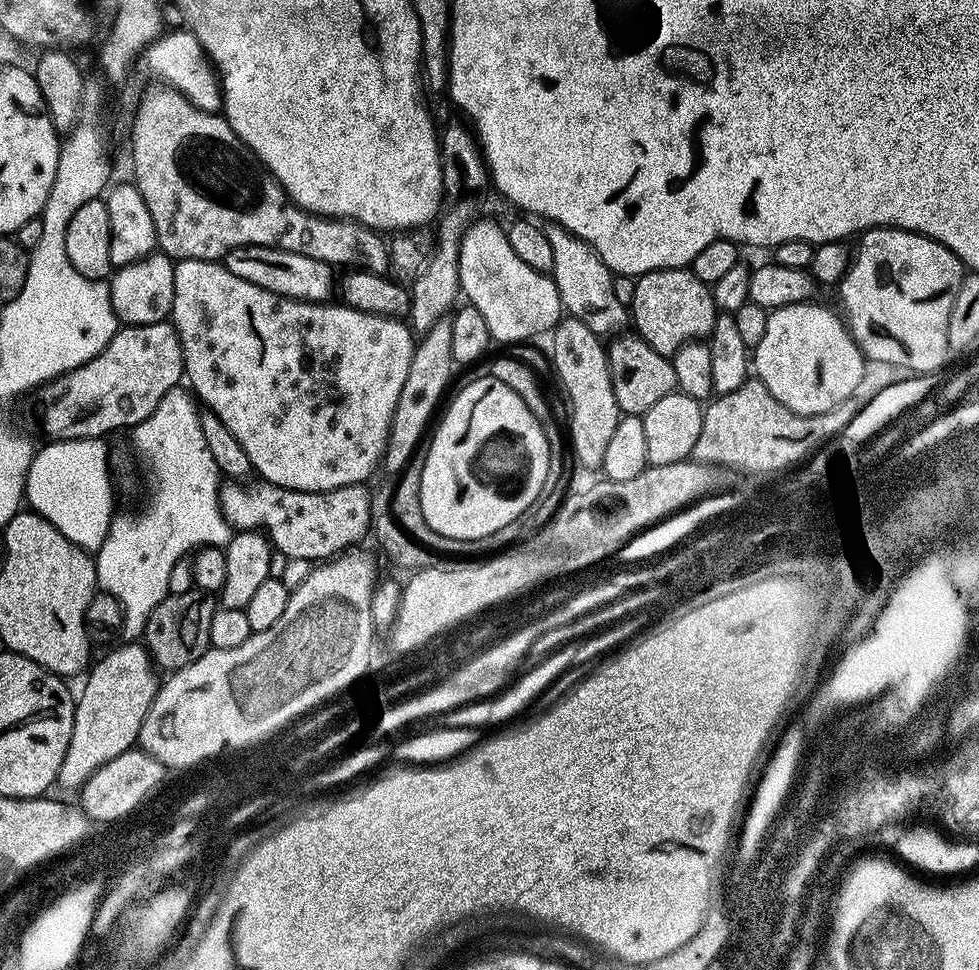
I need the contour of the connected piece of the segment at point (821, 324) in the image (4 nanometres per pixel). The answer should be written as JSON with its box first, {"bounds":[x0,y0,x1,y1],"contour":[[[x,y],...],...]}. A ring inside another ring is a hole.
{"bounds":[751,302,865,416],"contour":[[[816,302],[771,309],[766,334],[751,353],[755,379],[762,381],[782,406],[799,416],[820,416],[841,407],[864,380],[865,353],[852,339],[845,321],[836,316],[828,308],[819,308]]]}

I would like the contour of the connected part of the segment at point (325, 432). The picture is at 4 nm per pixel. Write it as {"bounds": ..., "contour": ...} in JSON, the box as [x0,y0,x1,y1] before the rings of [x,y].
{"bounds":[170,260,414,492],"contour":[[[181,260],[174,267],[174,298],[170,320],[176,333],[180,335],[180,344],[184,348],[184,370],[186,380],[192,383],[191,391],[197,401],[205,400],[208,403],[207,411],[220,419],[229,434],[241,444],[253,469],[268,483],[276,484],[279,488],[293,488],[299,492],[333,492],[336,488],[363,485],[363,480],[375,470],[376,463],[381,463],[392,415],[403,383],[407,381],[414,349],[413,329],[400,318],[377,316],[374,312],[361,312],[355,306],[332,303],[294,300],[290,296],[268,292],[238,278],[220,262]]]}

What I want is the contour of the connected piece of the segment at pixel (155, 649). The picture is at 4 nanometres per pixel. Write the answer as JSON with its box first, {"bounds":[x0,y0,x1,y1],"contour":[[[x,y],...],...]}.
{"bounds":[143,594,213,670],"contour":[[[169,594],[157,604],[155,610],[147,613],[144,624],[143,643],[157,669],[175,670],[194,662],[203,652],[209,651],[208,635],[212,621],[213,605],[208,605],[203,595],[175,596]]]}

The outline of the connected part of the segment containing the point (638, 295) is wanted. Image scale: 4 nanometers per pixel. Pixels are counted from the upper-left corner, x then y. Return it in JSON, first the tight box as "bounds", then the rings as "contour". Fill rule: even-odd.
{"bounds":[630,268,718,358],"contour":[[[660,268],[656,272],[648,272],[639,277],[634,286],[634,298],[630,305],[630,320],[636,323],[635,331],[654,351],[665,358],[676,355],[681,346],[689,342],[699,341],[712,335],[712,327],[716,324],[718,305],[713,289],[703,284],[688,268]]]}

